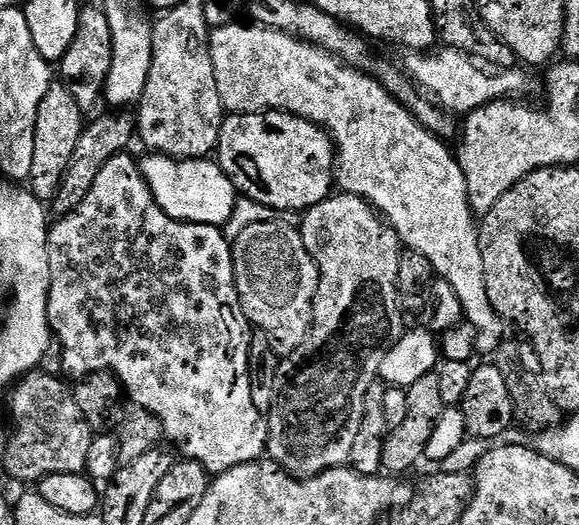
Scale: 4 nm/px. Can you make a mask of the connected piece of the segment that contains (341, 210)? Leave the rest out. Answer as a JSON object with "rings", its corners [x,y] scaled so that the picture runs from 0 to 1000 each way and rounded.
{"rings":[[[575,368],[549,390],[534,394],[530,402],[523,404],[520,417],[515,425],[515,438],[535,490],[542,490],[542,497],[549,505],[553,541],[549,543],[549,558],[542,566],[539,630],[534,634],[530,650],[506,676],[485,682],[473,707],[477,731],[470,737],[470,777],[461,777],[459,783],[463,802],[461,865],[466,869],[468,880],[480,884],[484,893],[496,897],[499,905],[515,912],[541,912],[546,905],[563,901],[579,890],[596,888],[603,880],[606,855],[611,851],[611,840],[617,838],[620,811],[625,810],[632,745],[641,730],[653,722],[660,703],[660,688],[667,688],[667,672],[674,672],[674,665],[680,665],[684,651],[698,640],[701,617],[698,617],[696,596],[699,598],[699,594],[694,590],[694,571],[687,552],[691,543],[687,520],[694,507],[694,465],[684,450],[682,436],[670,430],[656,404],[625,375]]]}

